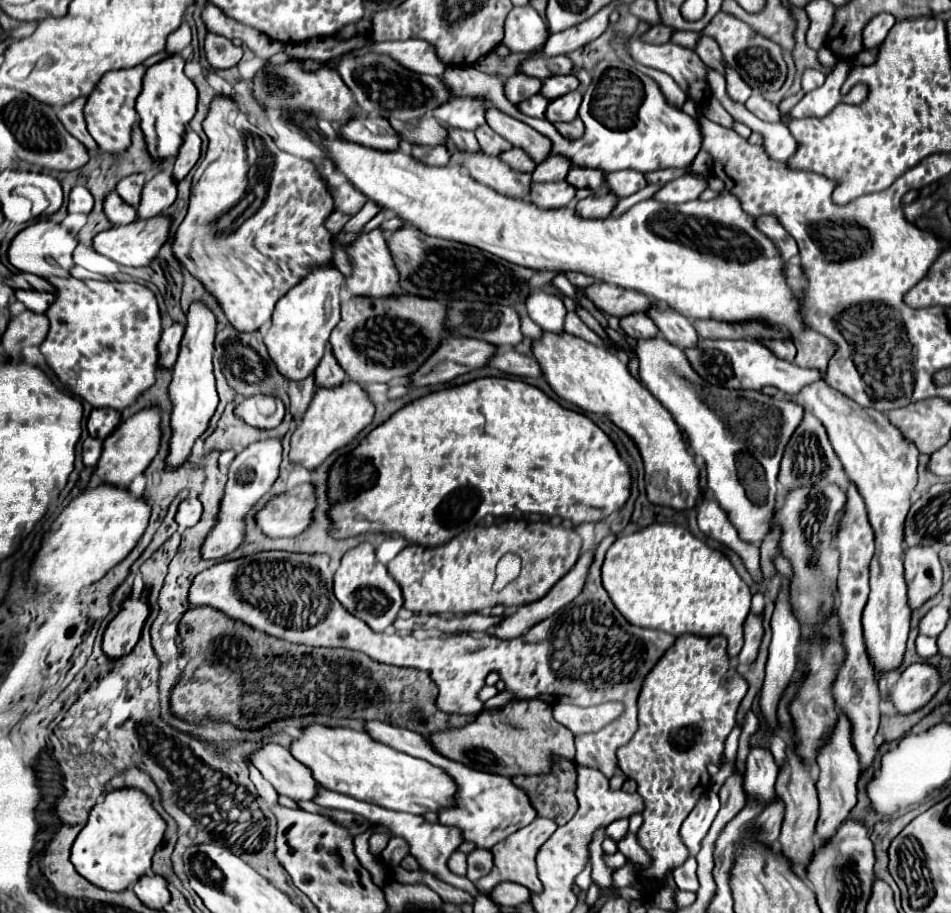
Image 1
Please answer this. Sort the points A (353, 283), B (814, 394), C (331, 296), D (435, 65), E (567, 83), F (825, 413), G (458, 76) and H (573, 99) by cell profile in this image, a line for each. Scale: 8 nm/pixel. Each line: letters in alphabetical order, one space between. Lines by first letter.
A
B F
C
D
E
G
H

